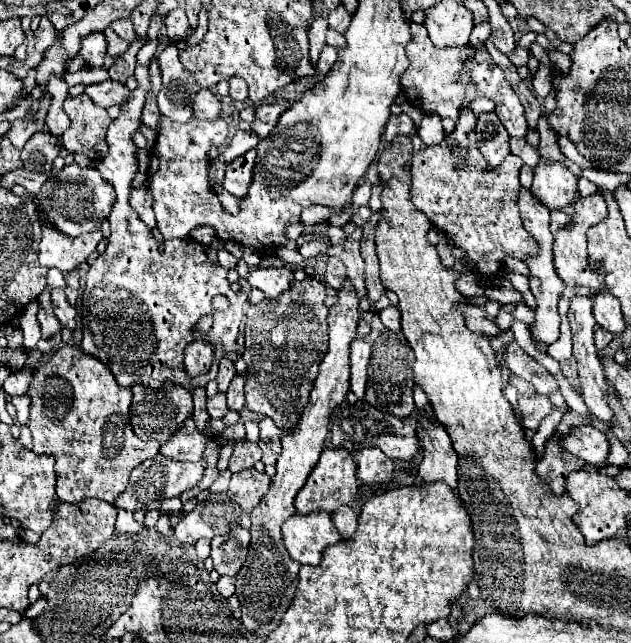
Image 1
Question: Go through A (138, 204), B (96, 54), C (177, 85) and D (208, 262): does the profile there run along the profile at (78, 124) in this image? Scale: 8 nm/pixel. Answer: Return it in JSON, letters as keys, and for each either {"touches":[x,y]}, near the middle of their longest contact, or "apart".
{"A":"apart","B":"apart","C":"apart","D":{"touches":[106,143]}}

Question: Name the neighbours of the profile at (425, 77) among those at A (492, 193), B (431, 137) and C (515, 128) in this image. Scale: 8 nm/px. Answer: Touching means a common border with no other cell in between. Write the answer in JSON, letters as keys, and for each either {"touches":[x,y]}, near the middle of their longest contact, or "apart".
{"A":{"touches":[457,120]},"B":{"touches":[438,118]},"C":{"touches":[463,64]}}

